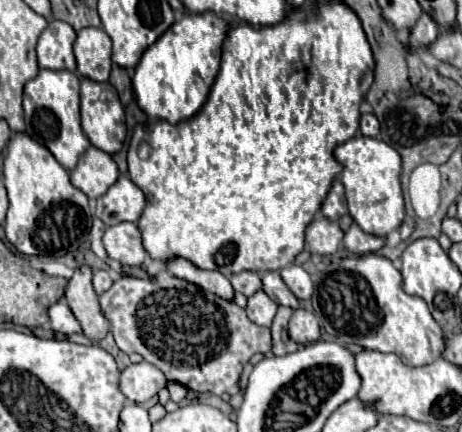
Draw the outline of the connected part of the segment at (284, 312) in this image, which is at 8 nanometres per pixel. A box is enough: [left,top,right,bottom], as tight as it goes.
[271,305,299,355]

